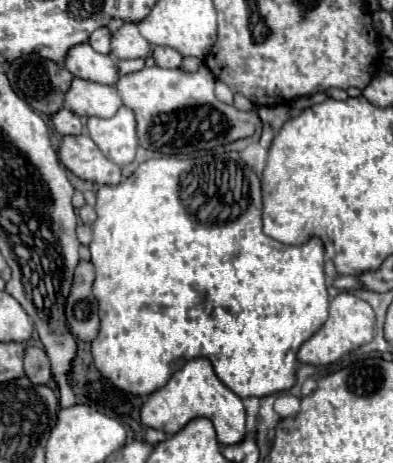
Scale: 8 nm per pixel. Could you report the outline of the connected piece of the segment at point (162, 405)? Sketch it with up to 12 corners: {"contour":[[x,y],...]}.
{"contour":[[208,358],[146,398],[142,424],[176,434],[208,416],[224,446],[246,436],[242,398]]}

